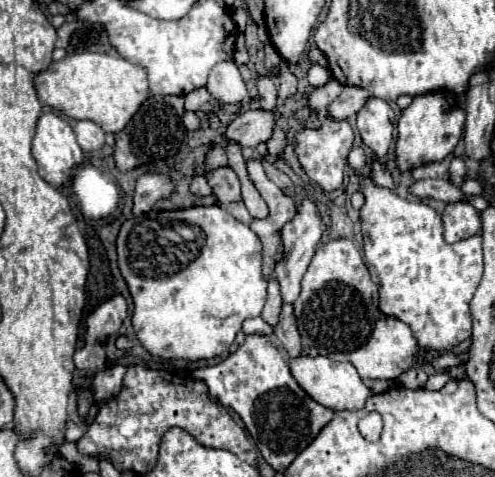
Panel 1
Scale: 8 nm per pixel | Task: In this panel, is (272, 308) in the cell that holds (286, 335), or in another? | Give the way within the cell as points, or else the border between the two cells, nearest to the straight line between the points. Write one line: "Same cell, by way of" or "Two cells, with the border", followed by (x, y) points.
Two cells, with the border (273, 328), (275, 328), (279, 324), (281, 309), (284, 302)

